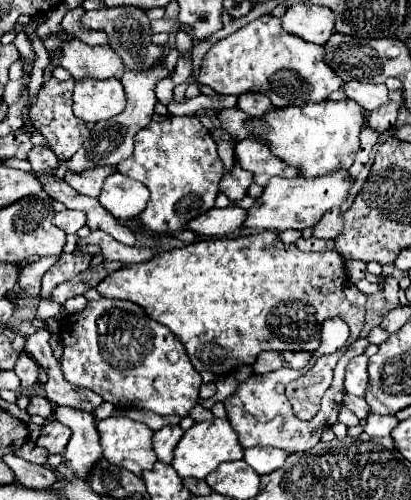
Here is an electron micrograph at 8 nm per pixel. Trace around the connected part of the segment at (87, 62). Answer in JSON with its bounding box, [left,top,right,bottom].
[49,39,125,79]

